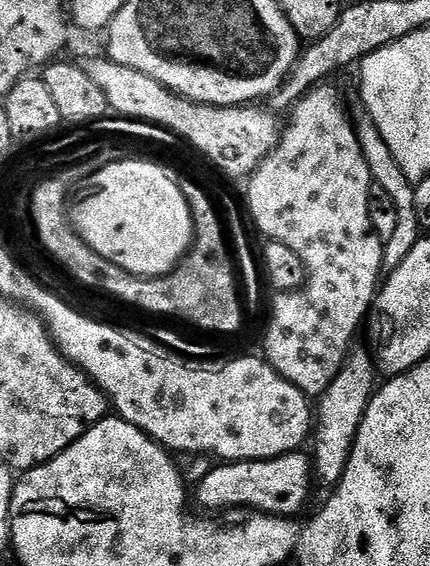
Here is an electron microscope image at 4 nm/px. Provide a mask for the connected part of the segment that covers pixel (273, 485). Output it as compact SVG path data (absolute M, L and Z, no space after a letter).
M303 451L287 452L269 460L229 460L217 463L200 480L196 500L208 514L223 514L229 510L251 510L270 516L299 517L308 491L314 485L314 468Z

